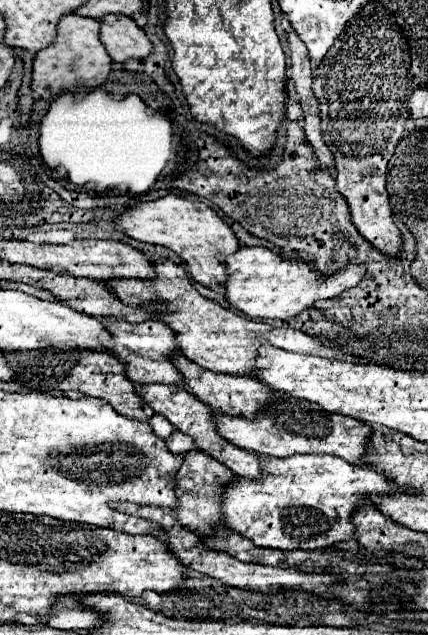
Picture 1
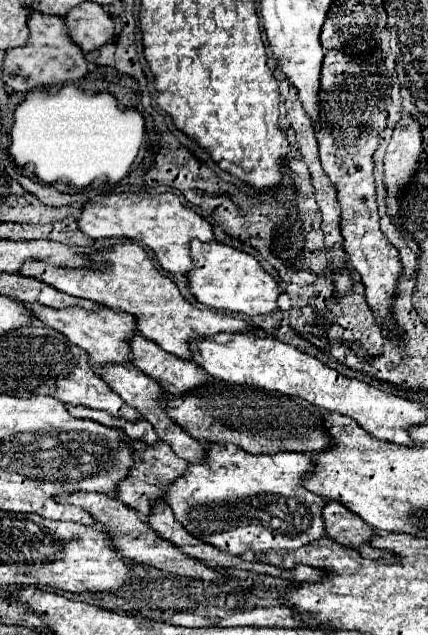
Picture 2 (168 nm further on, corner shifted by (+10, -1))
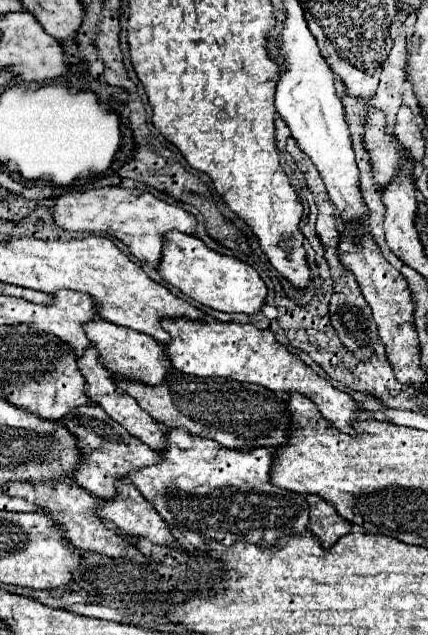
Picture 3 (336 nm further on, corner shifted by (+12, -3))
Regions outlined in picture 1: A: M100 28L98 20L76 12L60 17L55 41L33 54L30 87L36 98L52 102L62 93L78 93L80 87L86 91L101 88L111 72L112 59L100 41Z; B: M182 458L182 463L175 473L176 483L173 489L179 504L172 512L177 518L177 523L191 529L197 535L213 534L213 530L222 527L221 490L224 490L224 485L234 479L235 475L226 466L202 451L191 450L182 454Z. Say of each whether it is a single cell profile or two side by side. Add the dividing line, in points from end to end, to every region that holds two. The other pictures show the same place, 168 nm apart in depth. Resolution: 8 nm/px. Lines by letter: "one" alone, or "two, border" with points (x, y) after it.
A: one
B: one

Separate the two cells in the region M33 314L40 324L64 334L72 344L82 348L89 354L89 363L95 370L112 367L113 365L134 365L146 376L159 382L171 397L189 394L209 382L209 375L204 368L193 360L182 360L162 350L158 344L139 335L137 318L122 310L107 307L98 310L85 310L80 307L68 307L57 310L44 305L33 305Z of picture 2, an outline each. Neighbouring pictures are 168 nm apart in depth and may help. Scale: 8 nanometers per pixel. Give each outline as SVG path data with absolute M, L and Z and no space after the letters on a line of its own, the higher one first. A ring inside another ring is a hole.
M33 305L33 314L40 324L64 334L72 344L87 352L91 368L99 370L113 365L133 365L132 339L139 333L137 318L130 314L107 307L98 310L85 310L80 307L57 310L44 305Z
M137 335L132 339L133 365L159 382L171 397L189 394L209 382L204 368L193 360L182 360L162 350L158 344Z

